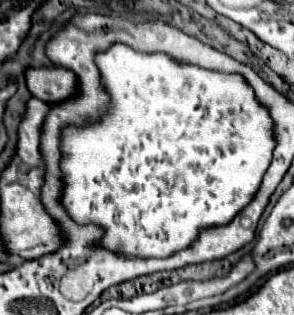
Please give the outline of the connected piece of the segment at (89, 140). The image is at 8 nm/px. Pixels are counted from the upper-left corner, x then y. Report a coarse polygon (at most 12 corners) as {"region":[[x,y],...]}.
{"region":[[114,45],[62,203],[126,257],[232,221],[272,161],[240,75]]}

